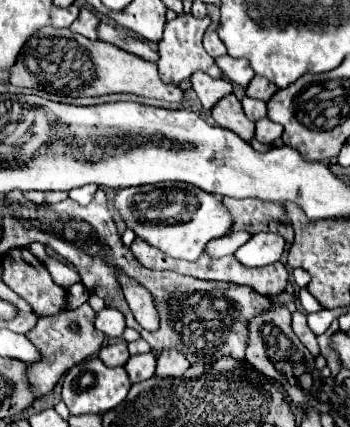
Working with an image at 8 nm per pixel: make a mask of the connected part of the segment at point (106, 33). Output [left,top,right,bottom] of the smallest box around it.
[99,22,159,62]

